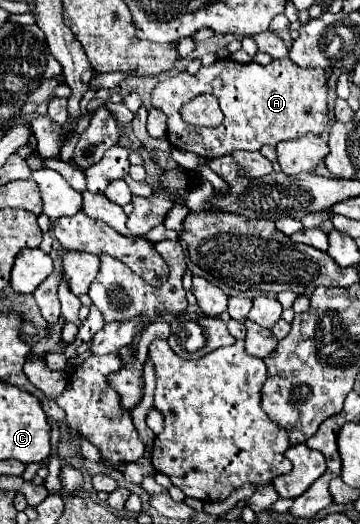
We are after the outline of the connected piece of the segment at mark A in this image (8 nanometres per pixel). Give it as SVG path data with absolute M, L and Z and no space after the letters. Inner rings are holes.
M289 57L275 59L269 65L217 59L213 65L201 67L197 75L183 71L177 77L159 81L153 89L153 107L159 107L167 115L167 139L173 147L193 151L205 159L215 159L235 149L259 151L263 145L275 147L279 141L297 139L307 133L321 135L329 123L327 93L325 69L301 69L293 65ZM201 93L211 93L219 99L225 115L221 125L195 127L181 119L181 105Z

